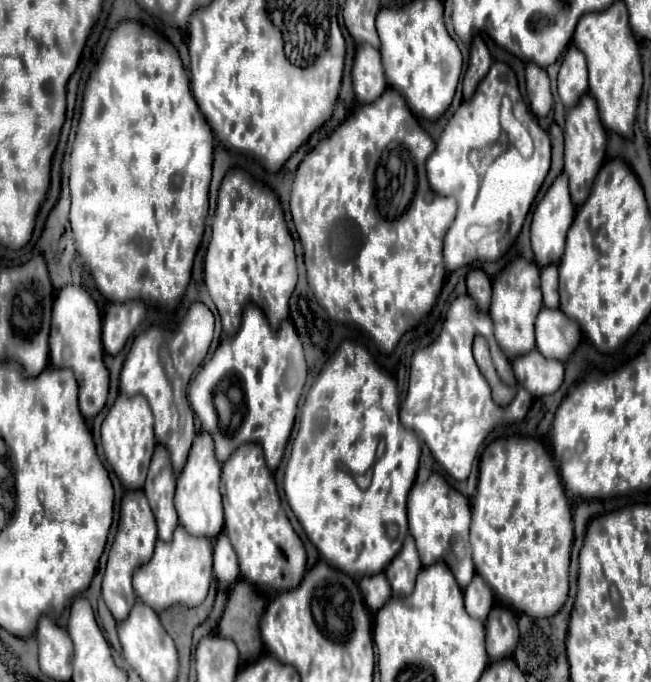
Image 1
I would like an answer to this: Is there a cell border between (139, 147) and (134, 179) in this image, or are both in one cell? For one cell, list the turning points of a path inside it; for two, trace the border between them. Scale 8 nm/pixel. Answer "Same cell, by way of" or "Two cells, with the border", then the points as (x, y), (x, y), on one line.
Same cell, by way of (138, 173)

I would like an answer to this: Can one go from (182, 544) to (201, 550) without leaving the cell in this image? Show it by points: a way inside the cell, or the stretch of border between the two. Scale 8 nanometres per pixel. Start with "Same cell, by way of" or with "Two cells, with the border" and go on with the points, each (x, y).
Same cell, by way of (192, 544)

